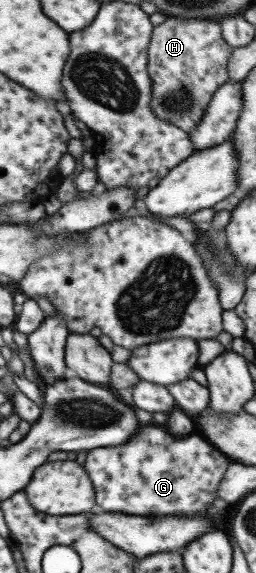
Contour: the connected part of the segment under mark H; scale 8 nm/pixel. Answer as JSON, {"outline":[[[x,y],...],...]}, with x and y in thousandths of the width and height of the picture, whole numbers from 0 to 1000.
{"outline":[[[652,30],[594,47],[570,124],[590,141],[590,194],[605,204],[746,232],[793,206],[832,162],[891,140],[883,115],[906,89],[867,65],[859,42],[820,33]]]}

